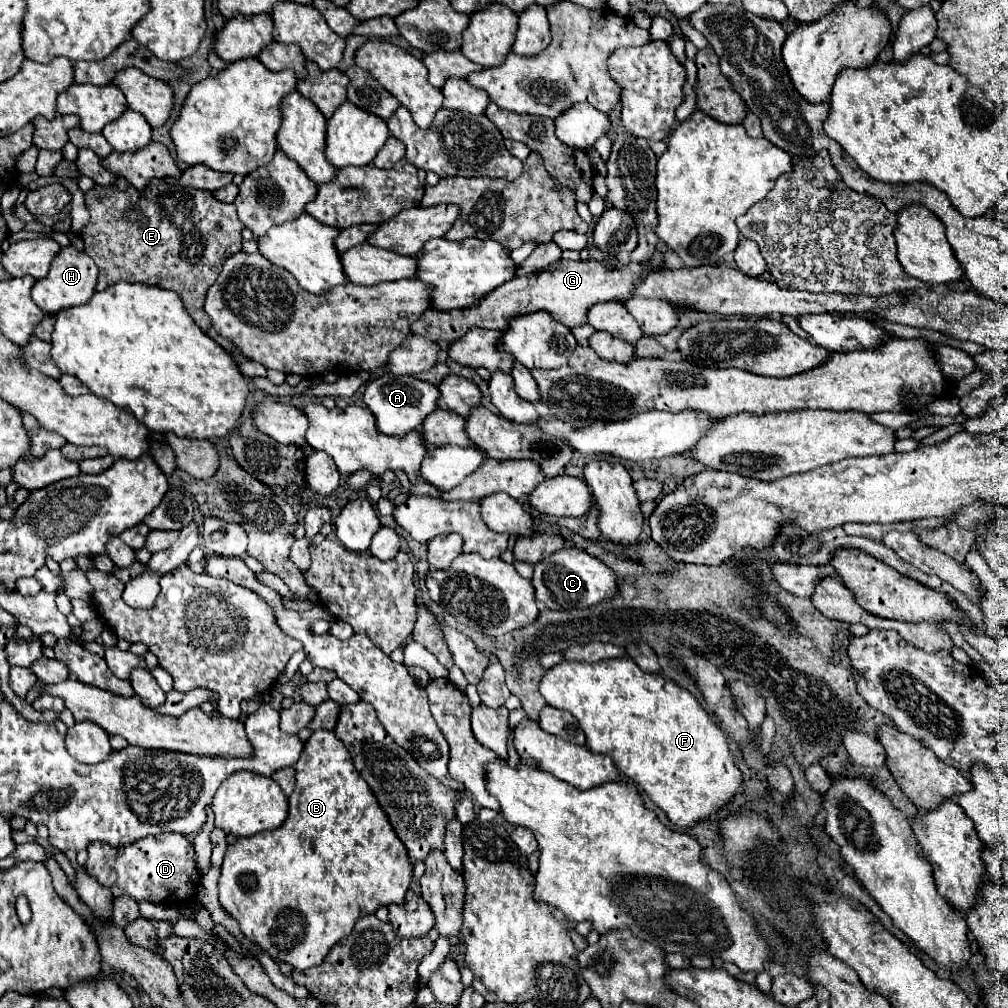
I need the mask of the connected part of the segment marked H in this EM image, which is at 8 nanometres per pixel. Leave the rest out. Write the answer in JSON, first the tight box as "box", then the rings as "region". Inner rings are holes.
{"box":[32,246,98,312],"region":[[[66,246],[60,250],[60,254],[56,256],[56,260],[52,260],[50,272],[44,280],[38,280],[32,288],[32,300],[44,310],[44,312],[60,312],[64,308],[72,308],[78,304],[86,304],[94,292],[96,292],[96,284],[98,284],[98,268],[92,262],[92,258],[86,252],[76,250],[74,246]]]}

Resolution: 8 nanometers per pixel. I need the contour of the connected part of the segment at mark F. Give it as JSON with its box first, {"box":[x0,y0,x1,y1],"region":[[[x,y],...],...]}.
{"box":[540,658,742,826],"region":[[[612,658],[594,664],[582,660],[562,660],[544,672],[540,680],[540,694],[548,706],[568,710],[586,734],[586,746],[592,752],[610,756],[620,772],[632,778],[676,826],[694,826],[696,822],[706,820],[742,786],[742,774],[728,750],[726,736],[710,720],[698,700],[672,680],[664,680],[660,674],[642,672],[632,658]]]}

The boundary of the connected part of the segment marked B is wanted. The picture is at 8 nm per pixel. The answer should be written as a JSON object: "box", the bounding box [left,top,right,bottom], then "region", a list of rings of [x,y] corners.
{"box":[218,730,414,970],"region":[[[330,730],[312,732],[312,736],[304,742],[304,750],[300,754],[300,760],[294,764],[294,770],[296,770],[296,788],[294,788],[292,796],[288,798],[288,802],[290,802],[288,818],[276,830],[260,832],[260,834],[254,834],[250,838],[236,838],[236,842],[228,846],[228,852],[224,856],[224,864],[222,864],[222,876],[220,876],[220,882],[218,882],[218,890],[220,890],[222,906],[228,910],[230,916],[234,916],[240,922],[240,930],[252,942],[260,944],[262,950],[266,950],[272,958],[284,960],[290,966],[294,966],[296,970],[306,970],[310,966],[320,964],[326,958],[326,954],[330,952],[330,948],[352,932],[358,918],[374,914],[380,906],[404,904],[404,894],[410,888],[410,882],[412,882],[412,876],[414,876],[414,864],[410,862],[410,856],[408,856],[408,850],[406,850],[404,842],[396,836],[396,832],[394,832],[394,828],[388,820],[388,814],[384,814],[384,810],[380,808],[380,804],[378,804],[376,796],[372,794],[370,786],[360,776],[360,772],[356,772],[350,752],[336,738],[334,732],[330,732]]]}

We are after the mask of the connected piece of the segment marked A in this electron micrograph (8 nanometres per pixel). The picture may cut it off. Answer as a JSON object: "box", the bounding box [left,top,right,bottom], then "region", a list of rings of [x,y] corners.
{"box":[364,374,440,438],"region":[[[382,374],[374,378],[364,392],[364,402],[376,416],[376,426],[380,428],[380,432],[394,438],[404,438],[408,432],[416,430],[430,412],[438,410],[438,398],[440,390],[434,384],[414,376],[396,374]]]}

